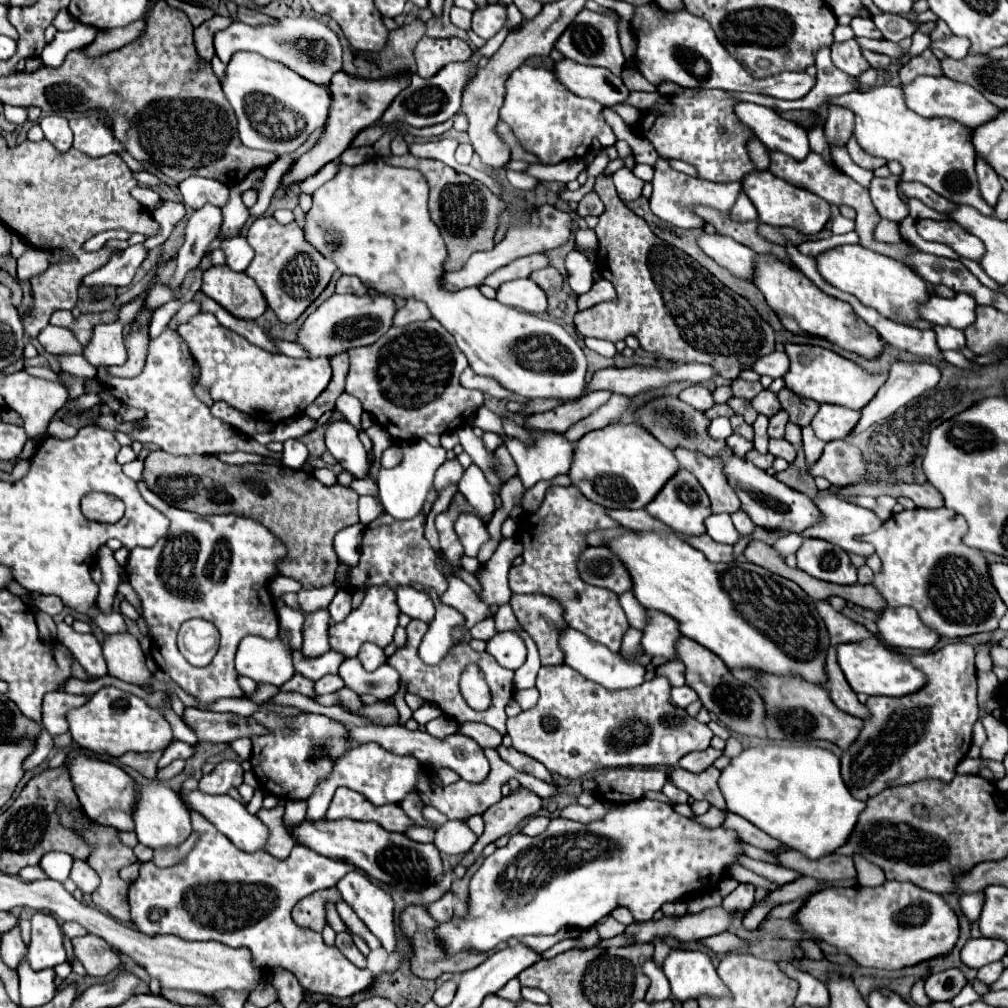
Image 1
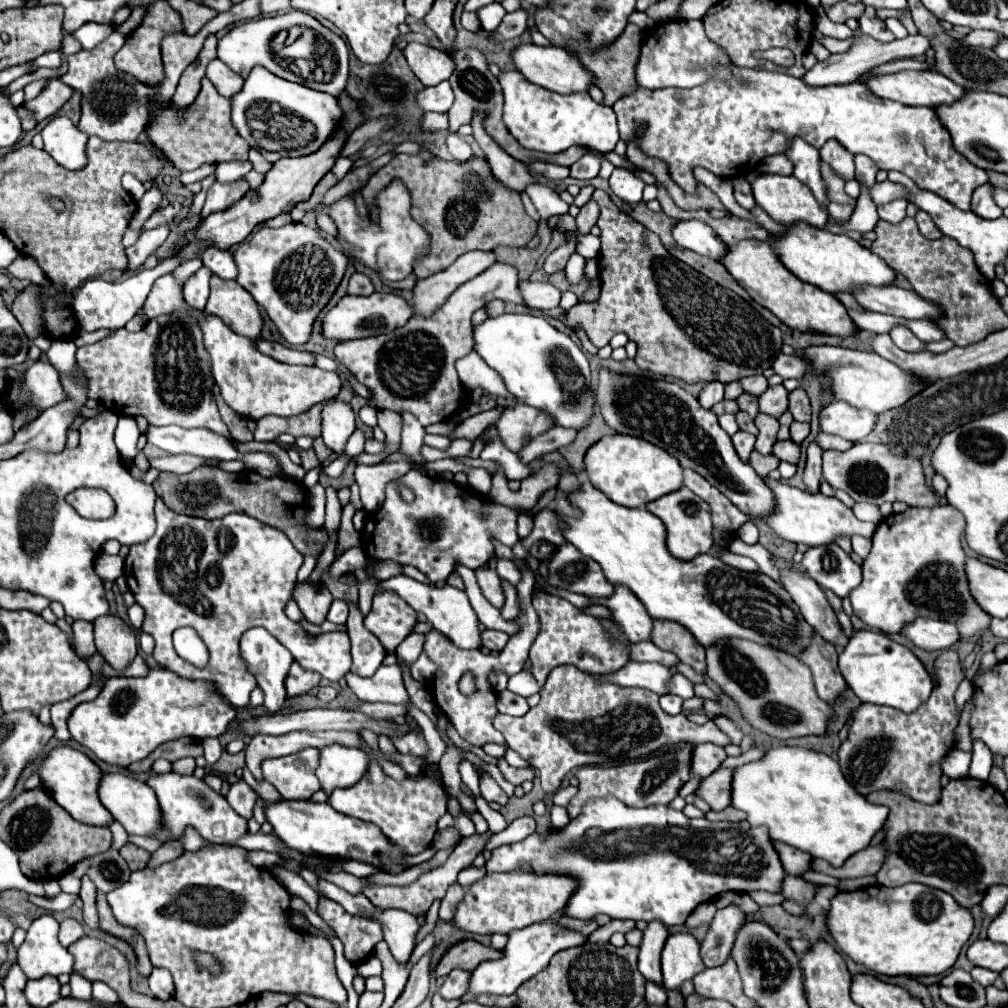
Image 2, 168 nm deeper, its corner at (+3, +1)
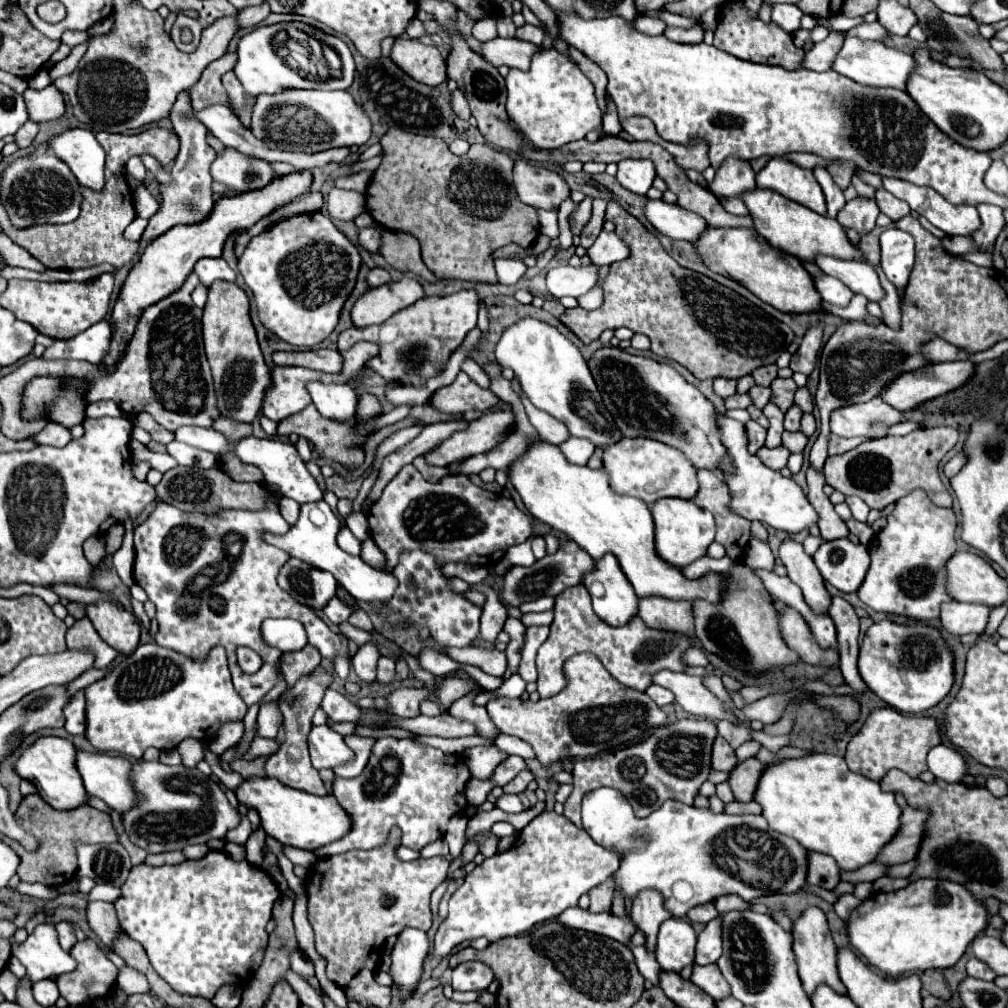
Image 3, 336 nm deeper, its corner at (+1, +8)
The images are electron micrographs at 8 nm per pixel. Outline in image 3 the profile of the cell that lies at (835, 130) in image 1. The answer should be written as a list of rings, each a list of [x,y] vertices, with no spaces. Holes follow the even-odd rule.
[[[831,161],[829,167],[827,167],[827,171],[831,173],[833,181],[835,181],[841,189],[845,189],[845,187],[851,183],[851,175],[853,175],[853,171],[855,171],[855,165],[851,165],[851,161]]]

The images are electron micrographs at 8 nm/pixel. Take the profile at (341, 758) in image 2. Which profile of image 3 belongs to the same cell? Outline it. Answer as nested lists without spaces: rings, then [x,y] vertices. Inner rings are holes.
[[[327,725],[313,727],[307,737],[307,743],[311,753],[311,763],[317,771],[335,769],[339,765],[349,763],[355,757],[353,749],[347,747],[343,737]]]

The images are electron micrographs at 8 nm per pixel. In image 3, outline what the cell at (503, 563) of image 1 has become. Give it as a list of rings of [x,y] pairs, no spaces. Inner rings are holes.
[[[541,597],[539,601],[529,601],[529,603],[519,605],[519,609],[521,609],[521,613],[529,613],[529,611],[539,613],[539,611],[549,611],[553,607],[553,603],[555,603],[553,597]]]

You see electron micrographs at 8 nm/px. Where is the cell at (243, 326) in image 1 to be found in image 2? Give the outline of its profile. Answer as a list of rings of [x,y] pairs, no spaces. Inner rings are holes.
[[[257,340],[255,344],[257,344],[257,348],[259,348],[263,354],[267,354],[267,356],[279,360],[279,362],[315,366],[315,356],[309,354],[309,352],[291,350],[291,348],[285,348],[285,346],[281,346],[281,344],[277,344],[277,342],[267,342],[267,340]]]

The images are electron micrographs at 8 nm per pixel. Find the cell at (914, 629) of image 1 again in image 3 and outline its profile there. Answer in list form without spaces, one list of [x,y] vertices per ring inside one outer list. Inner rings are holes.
[[[947,603],[941,609],[939,623],[941,629],[945,629],[949,635],[961,637],[967,633],[981,635],[989,617],[989,607],[977,605],[977,603]]]

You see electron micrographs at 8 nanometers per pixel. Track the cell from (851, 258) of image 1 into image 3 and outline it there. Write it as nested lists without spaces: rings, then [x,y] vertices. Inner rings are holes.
[[[755,189],[749,193],[741,195],[743,203],[747,205],[753,221],[755,221],[755,231],[763,235],[775,249],[785,251],[799,261],[815,261],[817,255],[831,255],[839,257],[845,261],[863,261],[865,253],[863,249],[855,249],[855,245],[849,241],[845,229],[831,217],[817,215],[815,211],[785,199],[783,195],[769,191],[769,189]]]

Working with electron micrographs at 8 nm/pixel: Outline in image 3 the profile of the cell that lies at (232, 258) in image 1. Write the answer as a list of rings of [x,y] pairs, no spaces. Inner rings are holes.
[[[203,257],[195,265],[195,273],[199,275],[203,285],[211,285],[215,279],[223,281],[235,281],[235,271],[227,265],[225,259],[213,259],[213,257]]]

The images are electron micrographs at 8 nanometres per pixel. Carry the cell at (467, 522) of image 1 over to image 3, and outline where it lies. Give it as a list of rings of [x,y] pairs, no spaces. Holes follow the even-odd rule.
[[[405,465],[395,479],[387,483],[381,499],[371,507],[371,537],[387,555],[387,567],[393,569],[407,549],[423,549],[431,553],[439,565],[469,563],[495,567],[511,545],[527,541],[531,535],[553,531],[559,541],[567,535],[529,517],[513,499],[473,485],[465,475],[447,475],[437,483],[429,483],[413,465]]]

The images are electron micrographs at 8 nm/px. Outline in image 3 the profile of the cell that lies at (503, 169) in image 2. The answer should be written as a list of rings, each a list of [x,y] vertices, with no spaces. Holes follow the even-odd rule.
[[[527,161],[513,163],[513,185],[519,199],[531,207],[553,209],[569,197],[569,185],[563,177]],[[549,189],[553,189],[553,193]]]

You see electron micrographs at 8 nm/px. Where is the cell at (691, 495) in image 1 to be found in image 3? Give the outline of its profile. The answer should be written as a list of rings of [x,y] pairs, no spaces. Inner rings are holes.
[[[659,499],[651,505],[653,521],[655,521],[655,549],[659,557],[663,557],[667,563],[675,567],[687,567],[695,559],[703,557],[707,553],[707,547],[715,541],[715,521],[711,513],[705,509],[699,509],[693,499]]]

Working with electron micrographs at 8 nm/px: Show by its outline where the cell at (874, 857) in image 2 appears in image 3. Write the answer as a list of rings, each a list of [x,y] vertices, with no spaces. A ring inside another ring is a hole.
[[[907,805],[903,809],[903,813],[901,813],[901,827],[899,827],[899,831],[881,849],[879,857],[875,857],[875,863],[881,863],[881,865],[889,867],[889,865],[911,861],[917,855],[925,819],[927,819],[927,813]]]

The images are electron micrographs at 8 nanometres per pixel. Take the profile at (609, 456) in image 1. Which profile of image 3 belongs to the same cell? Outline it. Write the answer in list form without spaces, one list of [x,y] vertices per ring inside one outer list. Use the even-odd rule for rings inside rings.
[[[623,437],[619,443],[609,445],[603,451],[603,469],[609,475],[609,485],[619,495],[633,495],[643,499],[647,505],[663,497],[685,497],[693,499],[697,493],[697,469],[679,453],[659,441],[647,441],[641,437]]]

